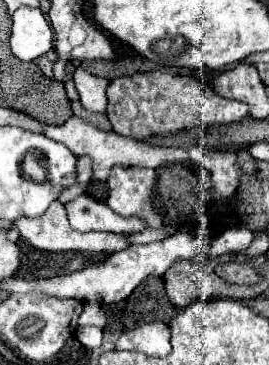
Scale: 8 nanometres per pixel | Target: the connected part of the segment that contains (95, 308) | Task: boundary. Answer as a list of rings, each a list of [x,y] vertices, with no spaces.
[[[87,302],[85,308],[83,308],[83,312],[81,312],[81,316],[79,316],[77,326],[79,328],[83,328],[83,326],[99,326],[99,328],[103,328],[105,322],[107,322],[107,318],[103,320],[101,306],[97,302]]]

